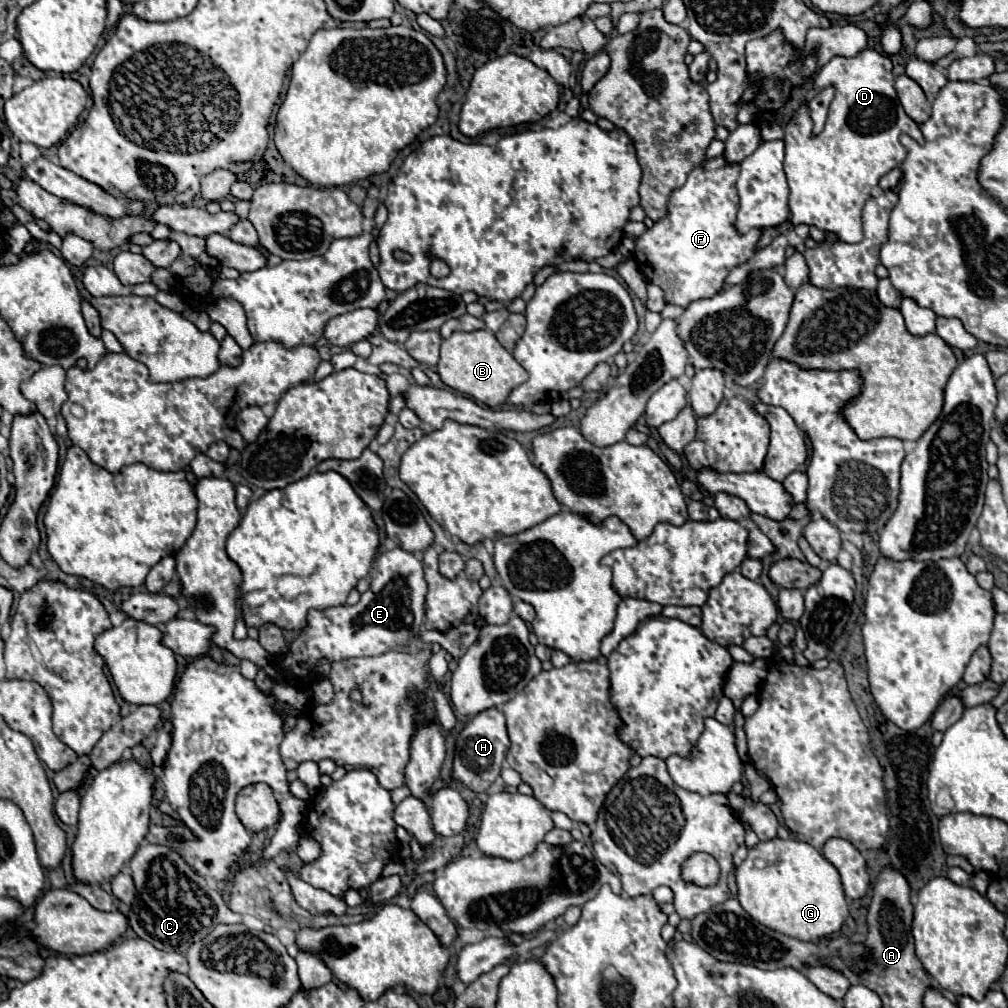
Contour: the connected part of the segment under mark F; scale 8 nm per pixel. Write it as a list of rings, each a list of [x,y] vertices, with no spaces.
[[[725,156],[705,158],[699,166],[695,166],[689,172],[687,182],[671,192],[667,202],[667,216],[657,220],[653,228],[647,228],[639,238],[635,238],[633,258],[639,270],[643,272],[643,276],[647,278],[647,282],[653,282],[663,290],[667,304],[685,306],[693,300],[715,296],[717,292],[721,292],[729,272],[735,266],[749,260],[749,256],[753,256],[757,242],[761,238],[761,230],[753,228],[747,234],[739,234],[735,228],[735,218],[739,210],[739,194],[735,188],[737,176],[739,176],[737,162],[727,162]]]

